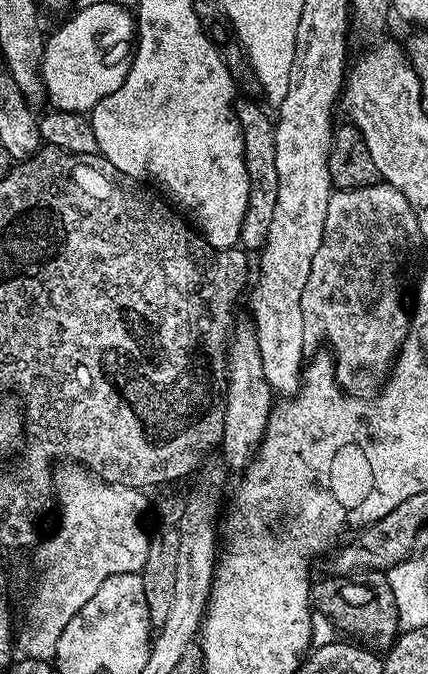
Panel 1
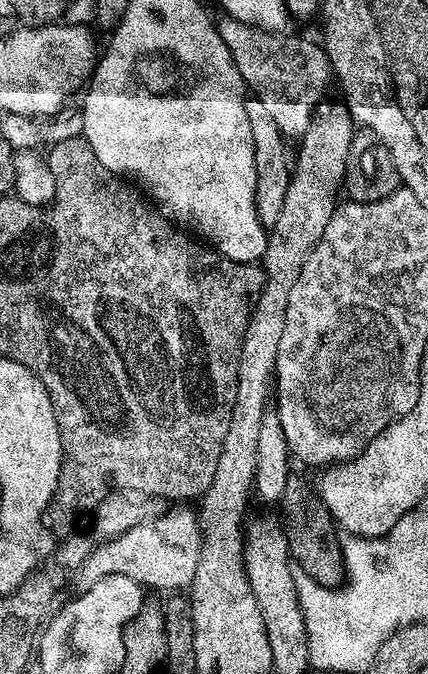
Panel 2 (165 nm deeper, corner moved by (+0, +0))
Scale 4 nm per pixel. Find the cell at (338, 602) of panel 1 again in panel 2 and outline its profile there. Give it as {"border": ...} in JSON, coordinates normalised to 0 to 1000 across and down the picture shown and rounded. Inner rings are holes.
{"border":[[[675,705],[650,758],[657,760],[654,773],[673,801],[678,826],[694,841],[734,858],[738,866],[762,868],[764,872],[792,871],[808,858],[801,809],[794,797],[790,798],[783,772],[745,734],[731,726],[729,730],[720,726],[720,718],[706,708]]]}

